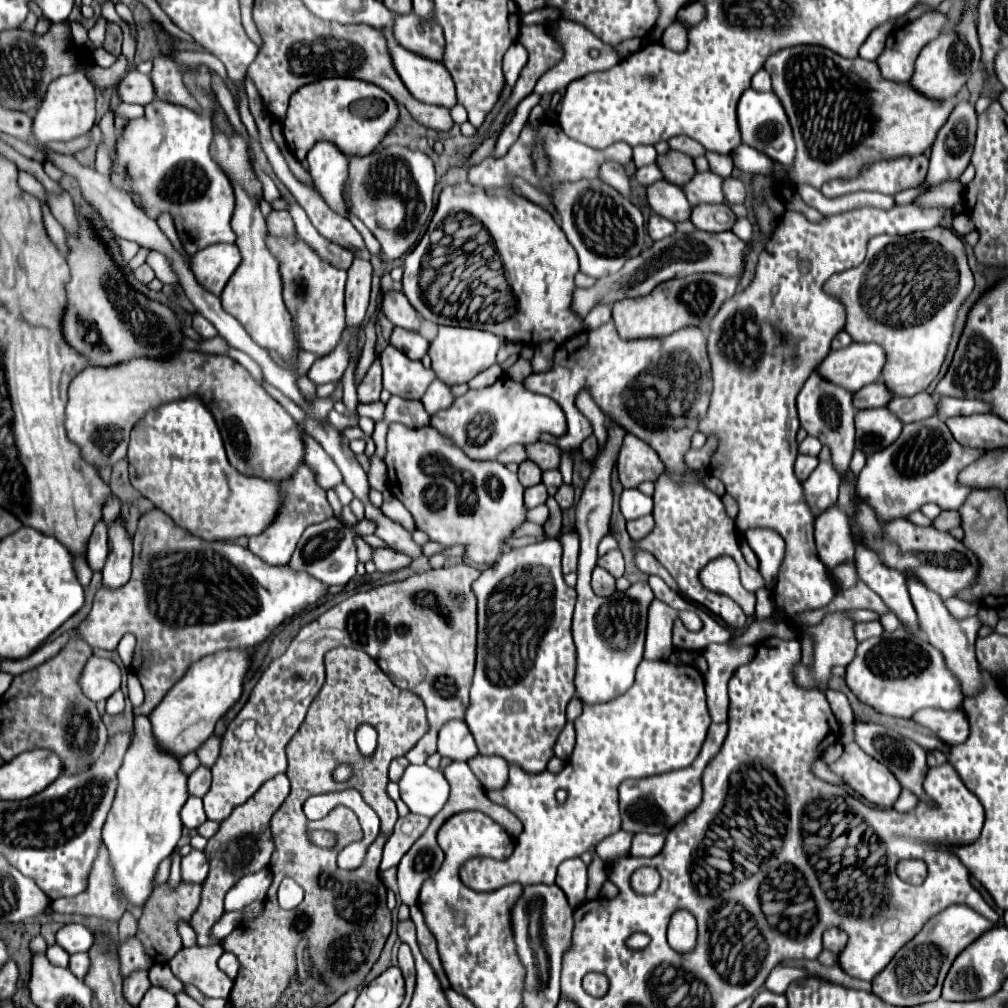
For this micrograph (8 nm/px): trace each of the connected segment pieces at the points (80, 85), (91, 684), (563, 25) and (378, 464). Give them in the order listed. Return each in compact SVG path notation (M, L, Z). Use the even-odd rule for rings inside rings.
M82 72L68 74L60 80L54 80L48 86L48 94L34 118L32 126L32 136L40 142L46 144L52 140L72 140L82 134L88 134L92 124L96 120L96 110L94 110L94 86Z
M92 656L82 670L80 688L92 702L108 700L120 688L120 668L108 658Z
M560 18L560 20L556 20L554 24L550 24L550 30L548 30L548 32L550 32L552 38L562 46L564 56L562 56L562 60L560 60L556 66L552 66L552 68L538 80L534 92L540 94L540 96L544 96L544 94L556 94L556 92L564 90L572 80L578 80L578 78L582 78L582 76L586 76L586 74L590 74L590 72L610 70L612 66L616 66L618 62L622 62L622 54L618 54L618 50L616 50L614 46L600 42L600 38L596 38L586 26L582 26L582 24L578 24L578 22ZM590 50L598 50L598 56L592 58L592 56L590 56Z
M378 456L370 458L368 482L370 482L370 488L374 488L374 490L380 490L380 492L386 490L386 466Z

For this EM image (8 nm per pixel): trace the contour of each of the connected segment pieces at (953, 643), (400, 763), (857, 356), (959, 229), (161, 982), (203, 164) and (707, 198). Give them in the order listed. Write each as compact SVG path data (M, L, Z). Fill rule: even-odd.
M904 574L906 576L906 584L908 584L908 592L912 598L912 604L916 608L918 620L922 630L928 636L928 642L938 648L944 658L946 658L946 666L958 676L960 686L964 696L972 696L980 690L980 674L978 674L978 666L976 666L976 654L974 654L974 642L976 642L976 634L980 630L980 618L978 616L970 616L970 618L952 618L952 614L948 612L948 608L944 606L944 600L940 598L940 594L928 590L916 576L912 574Z
M396 758L396 760L392 760L392 764L390 764L390 780L392 782L398 782L400 780L400 776L404 774L404 768L408 766L408 760L406 758Z
M850 344L848 348L832 350L824 362L818 366L820 374L834 384L848 390L860 390L866 384L878 382L882 378L882 368L886 364L884 348L878 344Z
M958 214L958 216L954 216L954 220L952 220L952 230L954 230L958 236L966 236L968 232L974 230L974 224L970 222L970 218L966 218L966 214Z
M154 964L148 974L150 974L152 986L160 986L160 988L164 988L168 992L174 992L174 994L184 992L184 984L172 974L168 964Z
M154 100L146 106L142 118L126 124L116 148L116 166L112 166L112 182L126 192L138 192L150 218L160 212L172 214L178 236L190 256L216 242L236 242L236 232L230 226L236 196L228 176L210 156L212 140L214 126L208 114Z
M704 172L704 174L696 174L686 186L686 198L692 206L698 204L724 204L724 192L722 192L722 182L724 178L720 178L714 172Z

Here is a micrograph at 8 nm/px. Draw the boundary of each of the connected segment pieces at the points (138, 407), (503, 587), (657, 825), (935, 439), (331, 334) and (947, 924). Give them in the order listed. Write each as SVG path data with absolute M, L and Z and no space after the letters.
M184 350L166 362L138 358L112 368L84 368L80 374L74 376L74 380L68 386L68 406L64 420L66 436L80 448L80 456L86 462L94 464L96 468L114 466L116 462L126 458L130 430L148 410L192 394L202 396L204 404L214 414L220 432L224 436L228 460L240 474L282 482L292 478L292 472L296 472L298 466L304 464L306 446L298 422L248 374L248 370L228 356L214 356L214 354L206 356L204 352L190 352L190 350Z
M550 538L546 542L538 542L538 544L530 544L524 548L512 548L510 552L506 552L494 566L486 568L480 578L472 584L472 592L476 596L478 602L478 648L476 648L476 672L472 678L472 688L470 688L470 704L466 708L466 724L476 740L476 746L480 750L480 754L498 754L502 758L508 760L508 764L518 764L520 768L524 768L526 772L542 772L546 770L548 760L554 756L552 746L558 738L558 734L562 732L564 724L566 724L566 704L570 702L570 698L576 694L574 688L574 672L576 672L576 648L572 642L572 632L570 632L570 624L572 624L572 612L574 612L574 604L576 604L576 590L570 588L564 578L562 578L562 570L560 570L560 556L562 556L562 546L556 538Z
M712 724L706 736L706 742L692 766L684 770L674 770L668 774L640 778L640 780L624 780L620 784L620 814L622 814L622 830L638 834L662 834L666 836L676 824L680 824L692 810L696 810L702 802L702 774L710 760L720 752L722 742L726 740L728 724Z
M938 416L904 424L900 438L892 446L868 456L866 466L858 474L856 492L858 498L876 512L880 524L888 524L896 518L906 520L928 502L946 506L946 510L960 510L968 494L976 488L960 484L958 474L984 454L986 452L978 448L960 446Z
M266 234L266 244L280 264L280 276L284 284L284 302L298 326L298 342L306 352L318 358L330 354L344 332L344 288L348 274L346 270L334 268L330 262L322 260L312 246L308 246L298 234L294 236L274 236Z
M954 904L954 906L948 906L946 910L942 910L940 914L936 914L894 958L892 962L884 968L882 974L878 974L874 980L872 980L872 992L876 996L880 996L884 1002L892 1004L892 1006L916 1006L916 1004L924 1004L924 1002L932 1002L932 1000L938 1000L940 998L940 992L942 992L942 984L944 984L944 978L954 962L954 958L964 950L968 948L976 938L980 938L984 932L988 932L994 924L984 918L982 914L978 914L976 910L972 910L970 906L966 904Z

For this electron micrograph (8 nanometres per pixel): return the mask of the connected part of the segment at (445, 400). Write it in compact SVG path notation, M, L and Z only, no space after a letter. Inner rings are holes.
M436 379L429 386L421 402L425 410L432 415L442 410L442 408L448 408L454 402L454 394L452 394L448 384L444 384L442 380Z

